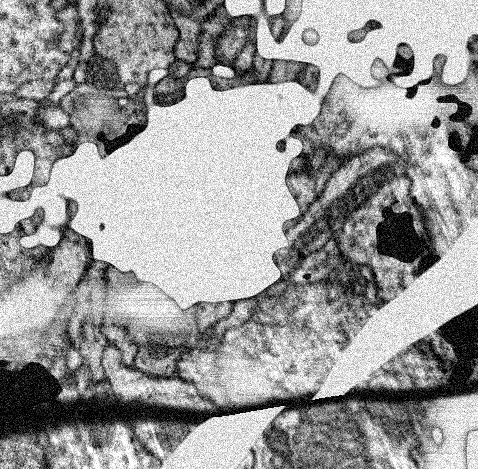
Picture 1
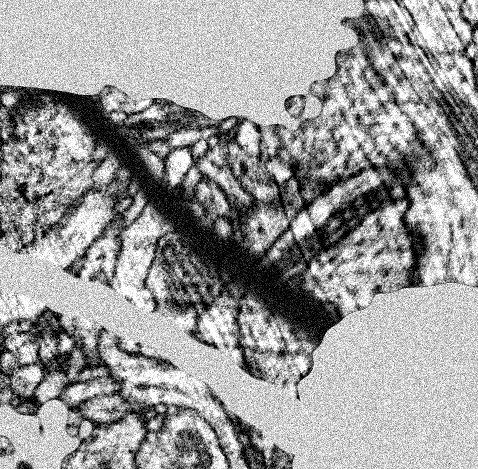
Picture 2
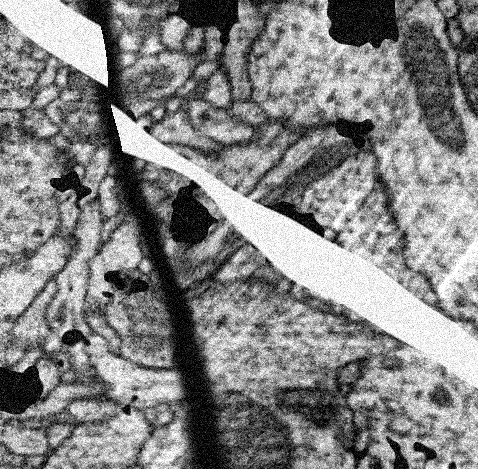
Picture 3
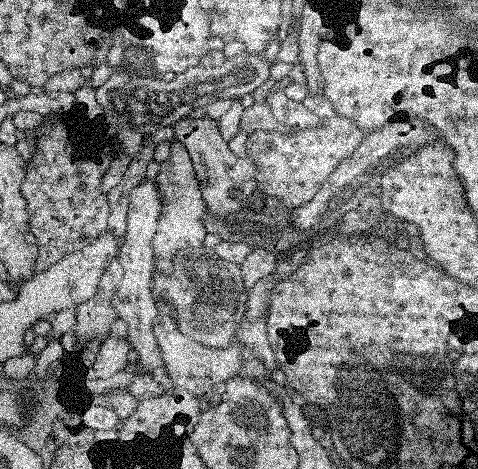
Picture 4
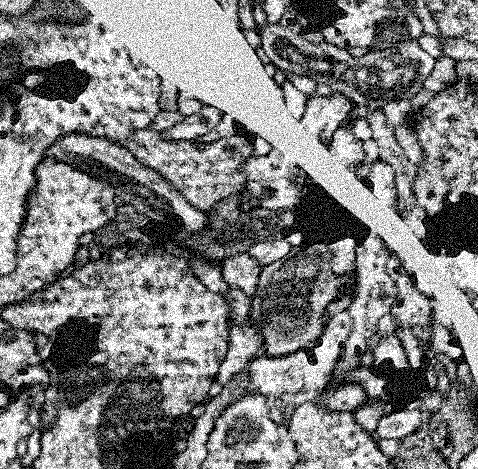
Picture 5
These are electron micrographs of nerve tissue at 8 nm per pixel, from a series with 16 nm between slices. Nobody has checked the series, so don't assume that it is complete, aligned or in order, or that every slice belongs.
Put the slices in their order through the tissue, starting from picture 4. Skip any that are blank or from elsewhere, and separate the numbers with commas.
4, 5, 3, 1, 2

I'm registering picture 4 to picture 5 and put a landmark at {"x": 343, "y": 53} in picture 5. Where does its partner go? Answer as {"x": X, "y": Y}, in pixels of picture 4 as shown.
{"x": 180, "y": 77}

